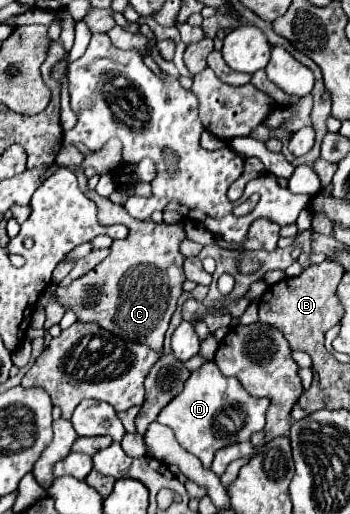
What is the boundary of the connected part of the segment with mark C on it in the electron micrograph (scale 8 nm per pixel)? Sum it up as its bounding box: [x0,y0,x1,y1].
[39,166,185,351]

